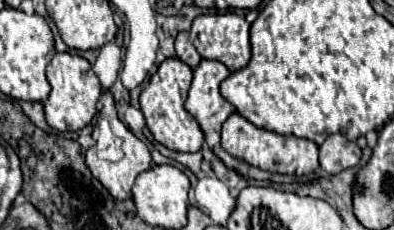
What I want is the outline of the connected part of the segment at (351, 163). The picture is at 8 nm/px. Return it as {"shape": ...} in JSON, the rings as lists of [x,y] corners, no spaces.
{"shape":[[[341,133],[329,135],[319,147],[319,165],[327,175],[337,175],[355,167],[361,159],[361,149]]]}

